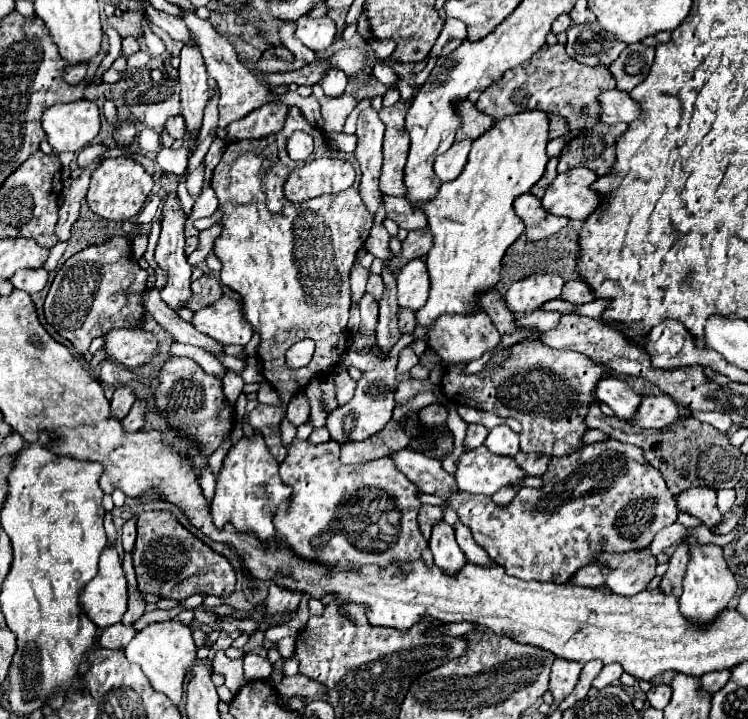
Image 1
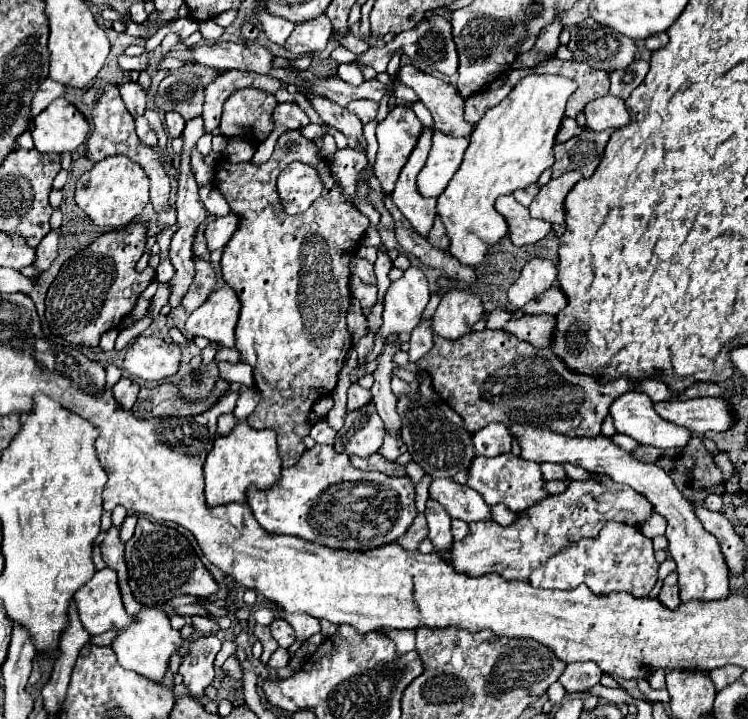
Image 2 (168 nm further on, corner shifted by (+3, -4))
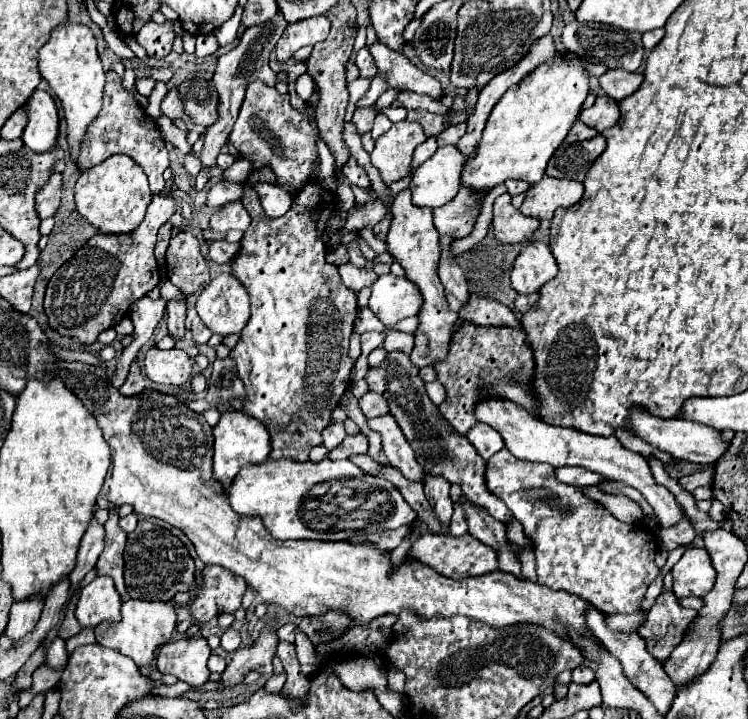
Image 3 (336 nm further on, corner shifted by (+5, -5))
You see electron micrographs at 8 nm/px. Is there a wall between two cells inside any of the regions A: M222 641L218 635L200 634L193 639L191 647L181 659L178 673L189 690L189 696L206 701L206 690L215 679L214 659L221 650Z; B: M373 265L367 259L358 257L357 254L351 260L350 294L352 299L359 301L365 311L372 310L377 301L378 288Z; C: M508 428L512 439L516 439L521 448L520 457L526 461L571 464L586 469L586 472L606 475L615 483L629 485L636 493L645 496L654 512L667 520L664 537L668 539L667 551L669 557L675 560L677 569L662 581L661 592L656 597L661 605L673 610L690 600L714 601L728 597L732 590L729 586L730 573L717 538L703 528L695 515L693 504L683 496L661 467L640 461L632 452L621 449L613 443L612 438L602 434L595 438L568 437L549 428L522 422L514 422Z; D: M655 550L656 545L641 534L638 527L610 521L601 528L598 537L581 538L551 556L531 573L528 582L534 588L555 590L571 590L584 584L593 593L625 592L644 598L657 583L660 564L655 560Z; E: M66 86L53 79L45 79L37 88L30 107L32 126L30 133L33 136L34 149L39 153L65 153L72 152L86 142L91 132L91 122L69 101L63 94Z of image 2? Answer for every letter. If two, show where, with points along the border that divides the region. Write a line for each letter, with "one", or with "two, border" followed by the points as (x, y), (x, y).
A: one
B: two, border (351, 274), (358, 276), (366, 283), (375, 284)
C: two, border (676, 572), (679, 597), (682, 602)
D: one
E: two, border (62, 96), (55, 98), (32, 118)

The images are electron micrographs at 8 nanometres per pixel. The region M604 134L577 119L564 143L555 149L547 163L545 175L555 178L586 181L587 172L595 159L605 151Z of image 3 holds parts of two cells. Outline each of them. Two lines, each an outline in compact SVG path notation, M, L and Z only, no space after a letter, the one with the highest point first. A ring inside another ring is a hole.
M577 119L572 128L570 128L564 143L573 144L582 140L590 140L590 138L595 137L597 134L597 130L583 124L581 120Z
M598 133L590 140L573 144L561 143L547 163L545 175L555 178L586 181L587 172L595 159L605 151L606 139Z

